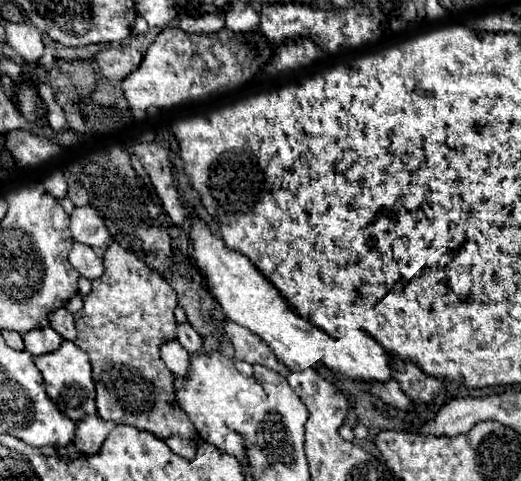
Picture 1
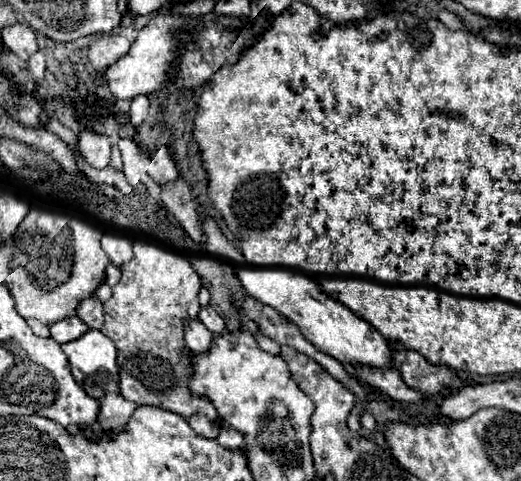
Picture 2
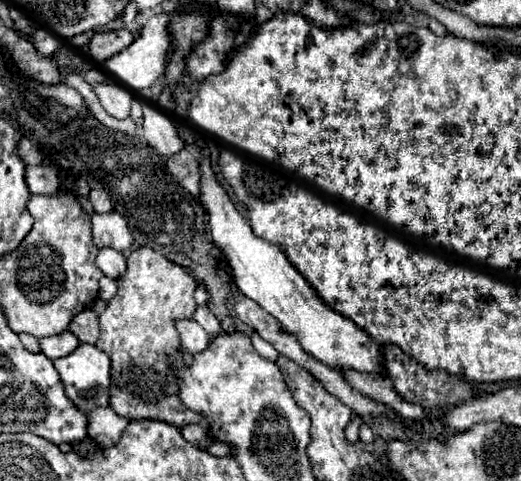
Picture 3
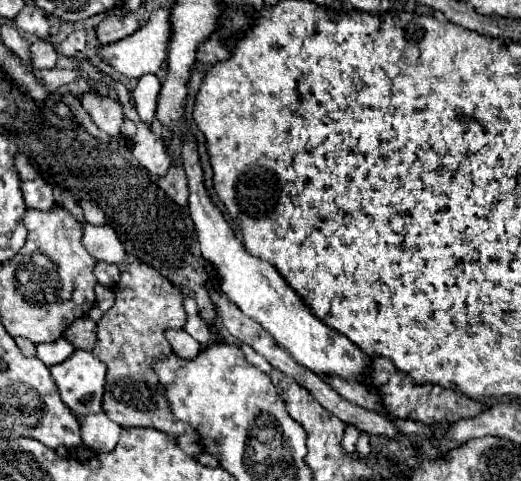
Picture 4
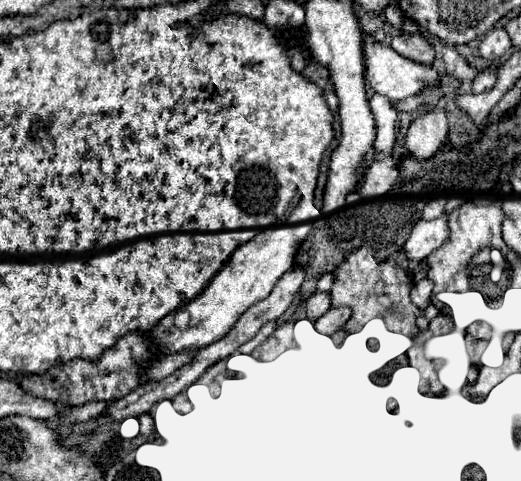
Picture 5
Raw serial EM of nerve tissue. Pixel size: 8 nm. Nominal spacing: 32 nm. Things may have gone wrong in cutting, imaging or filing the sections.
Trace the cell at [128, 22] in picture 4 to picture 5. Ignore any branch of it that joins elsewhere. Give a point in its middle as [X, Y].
[416, 47]

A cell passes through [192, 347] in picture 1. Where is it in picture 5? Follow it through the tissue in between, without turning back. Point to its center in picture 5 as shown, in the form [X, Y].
[320, 302]

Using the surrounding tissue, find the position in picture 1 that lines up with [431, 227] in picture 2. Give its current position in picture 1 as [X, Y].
[412, 212]

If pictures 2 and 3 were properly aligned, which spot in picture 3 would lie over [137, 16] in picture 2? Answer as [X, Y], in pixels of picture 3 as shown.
[140, 10]

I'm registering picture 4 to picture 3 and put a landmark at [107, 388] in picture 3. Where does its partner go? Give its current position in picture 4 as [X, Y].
[103, 396]

